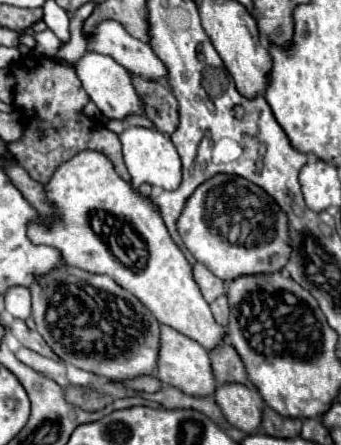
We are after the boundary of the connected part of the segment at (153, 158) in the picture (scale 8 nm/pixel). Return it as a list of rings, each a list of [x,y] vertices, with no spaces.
[[[131,126],[119,138],[123,144],[123,158],[125,158],[125,166],[129,170],[133,188],[139,188],[143,182],[149,182],[163,190],[177,190],[181,186],[181,180],[183,180],[181,158],[167,136],[163,136],[159,130]]]

